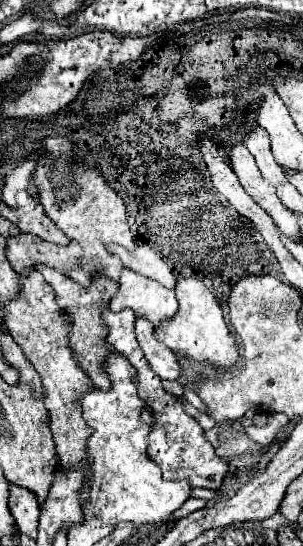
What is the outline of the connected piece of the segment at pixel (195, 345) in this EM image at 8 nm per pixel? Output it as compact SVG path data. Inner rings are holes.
M196 276L192 278L180 278L176 284L176 298L180 302L180 308L174 316L174 320L166 320L166 324L154 328L154 338L162 344L166 344L170 350L184 354L186 358L200 360L200 362L210 362L216 368L228 370L232 364L238 360L238 346L236 338L230 334L222 308L212 296L212 292L204 286L204 282Z

